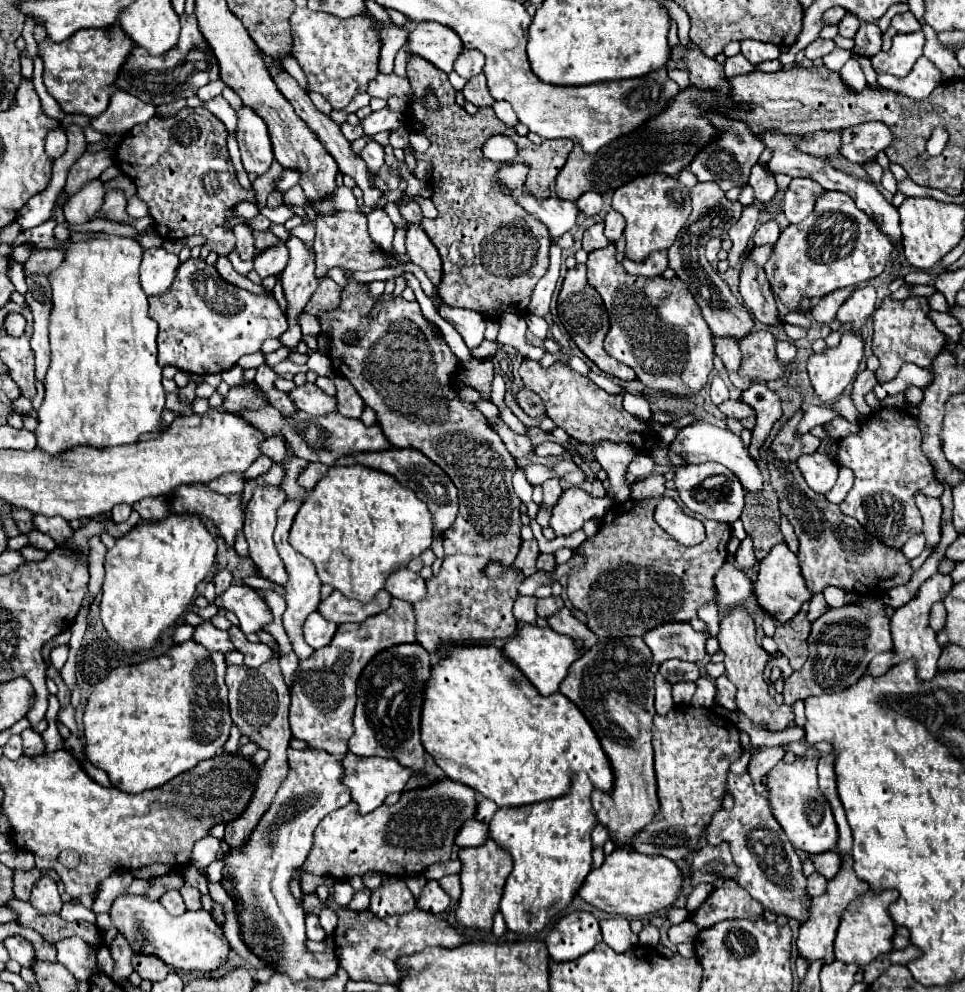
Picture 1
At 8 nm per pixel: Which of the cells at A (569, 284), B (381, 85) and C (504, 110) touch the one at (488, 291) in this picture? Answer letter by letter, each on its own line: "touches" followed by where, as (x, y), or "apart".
A: apart
B: touches (411, 89)
C: touches (499, 118)

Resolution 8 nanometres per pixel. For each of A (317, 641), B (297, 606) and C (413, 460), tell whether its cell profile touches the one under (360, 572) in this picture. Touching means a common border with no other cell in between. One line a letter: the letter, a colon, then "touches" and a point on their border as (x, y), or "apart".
A: apart
B: touches (300, 552)
C: touches (402, 486)

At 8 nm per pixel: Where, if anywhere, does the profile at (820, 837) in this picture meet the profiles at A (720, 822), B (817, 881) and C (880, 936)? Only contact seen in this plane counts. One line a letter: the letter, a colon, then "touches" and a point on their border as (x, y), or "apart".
A: touches (780, 825)
B: apart
C: apart

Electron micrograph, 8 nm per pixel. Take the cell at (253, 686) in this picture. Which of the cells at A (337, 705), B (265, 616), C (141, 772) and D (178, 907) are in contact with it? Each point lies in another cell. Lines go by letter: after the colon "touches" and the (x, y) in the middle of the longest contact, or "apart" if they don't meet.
A: touches (288, 714)
B: apart
C: touches (227, 695)
D: apart

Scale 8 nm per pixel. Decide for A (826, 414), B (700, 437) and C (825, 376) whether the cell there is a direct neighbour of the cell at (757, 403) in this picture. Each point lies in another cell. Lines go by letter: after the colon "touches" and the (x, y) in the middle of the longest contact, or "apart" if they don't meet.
A: apart
B: touches (750, 455)
C: apart

